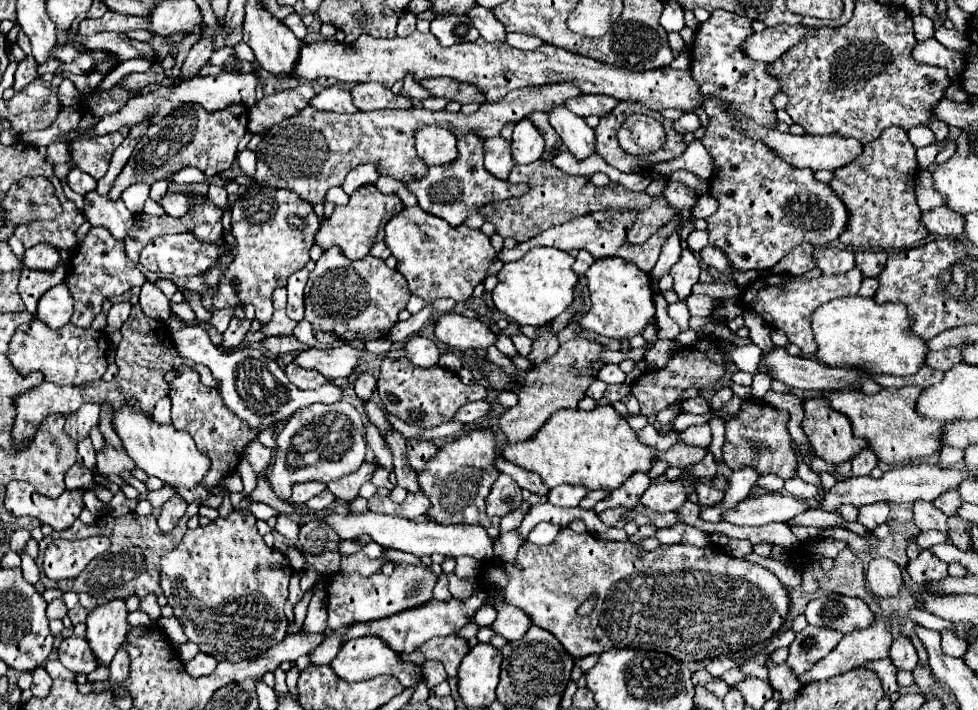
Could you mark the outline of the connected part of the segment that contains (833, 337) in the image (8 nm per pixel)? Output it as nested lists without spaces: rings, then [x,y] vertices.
[[[862,296],[836,298],[814,312],[812,330],[818,344],[816,358],[834,368],[910,376],[920,370],[928,354],[928,344],[912,332],[910,314],[902,302],[876,304],[872,298]]]

